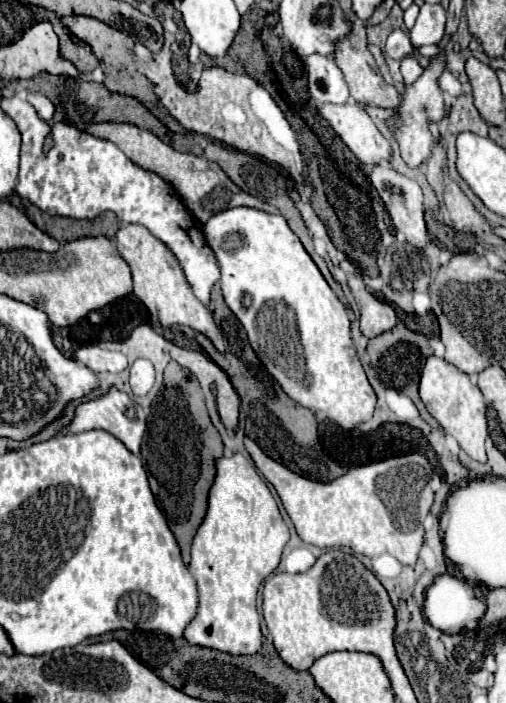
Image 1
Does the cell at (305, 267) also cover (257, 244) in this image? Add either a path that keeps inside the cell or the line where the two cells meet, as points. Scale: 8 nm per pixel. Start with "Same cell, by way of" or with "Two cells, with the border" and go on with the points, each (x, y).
Same cell, by way of (300, 268)

